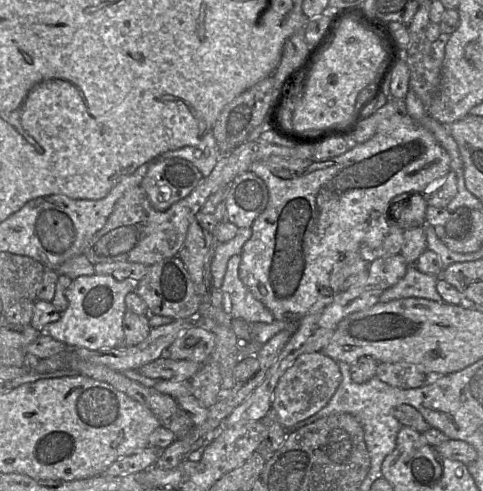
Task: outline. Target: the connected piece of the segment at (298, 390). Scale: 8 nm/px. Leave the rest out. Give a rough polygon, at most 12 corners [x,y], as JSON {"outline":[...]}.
{"outline":[[304,353],[280,377],[271,410],[287,431],[328,404],[338,362]]}

